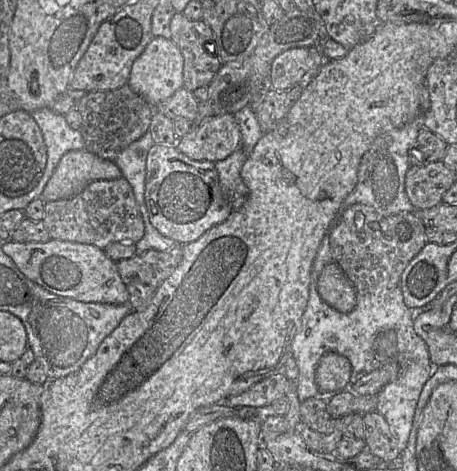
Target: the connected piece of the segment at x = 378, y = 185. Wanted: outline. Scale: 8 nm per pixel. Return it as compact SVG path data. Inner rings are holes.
M416 119L401 128L393 128L376 137L361 158L357 184L341 204L339 215L354 204L371 206L382 216L397 215L402 212L415 213L417 211L406 194L405 176L410 167L409 151L414 145L421 127L421 121Z

